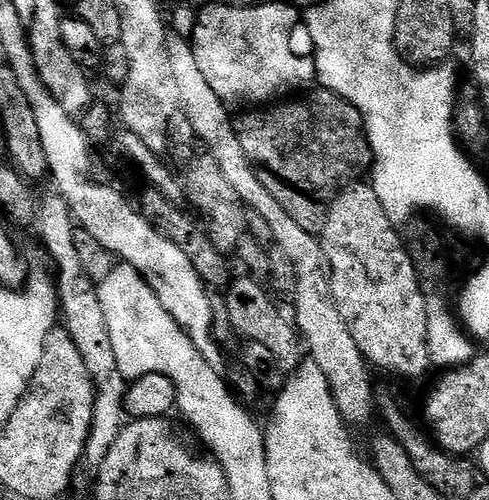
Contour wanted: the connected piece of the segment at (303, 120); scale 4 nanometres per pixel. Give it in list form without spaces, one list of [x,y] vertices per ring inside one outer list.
[[[329,89],[316,92],[302,101],[285,99],[268,107],[250,108],[235,121],[243,155],[247,155],[255,175],[259,175],[259,183],[263,183],[263,187],[267,187],[267,191],[275,195],[277,202],[308,233],[313,233],[318,228],[327,202],[338,192],[339,187],[360,178],[357,177],[360,173],[368,174],[373,163],[373,152],[369,146],[369,136],[365,133],[361,112],[351,103],[336,97]]]

